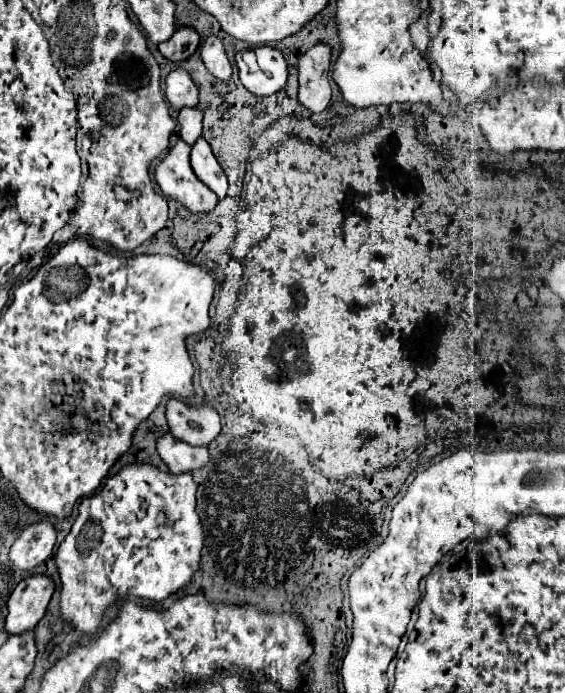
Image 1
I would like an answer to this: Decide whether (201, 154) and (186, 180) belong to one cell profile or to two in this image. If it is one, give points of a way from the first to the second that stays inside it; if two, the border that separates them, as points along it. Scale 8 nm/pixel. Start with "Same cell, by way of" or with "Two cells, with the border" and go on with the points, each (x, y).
Two cells, with the border (192, 147), (190, 163), (195, 176), (215, 192), (220, 201)

